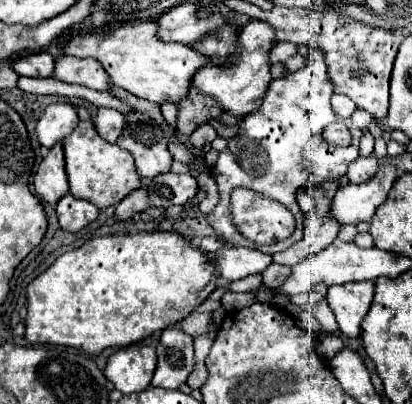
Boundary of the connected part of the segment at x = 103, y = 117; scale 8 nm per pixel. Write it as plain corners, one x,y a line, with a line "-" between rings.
99,108
99,112
93,116
93,124
103,140
115,142
123,128
123,114
113,108

